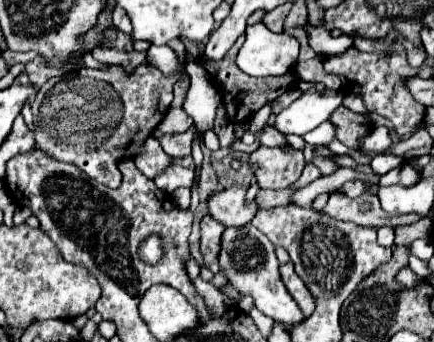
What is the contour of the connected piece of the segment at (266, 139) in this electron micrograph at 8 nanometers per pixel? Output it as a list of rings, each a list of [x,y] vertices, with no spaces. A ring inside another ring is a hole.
[[[265,127],[263,131],[259,131],[259,133],[257,133],[257,139],[259,139],[263,145],[267,145],[267,147],[279,147],[279,145],[281,145],[283,149],[289,147],[287,139],[285,139],[281,133],[275,133],[273,127]]]

